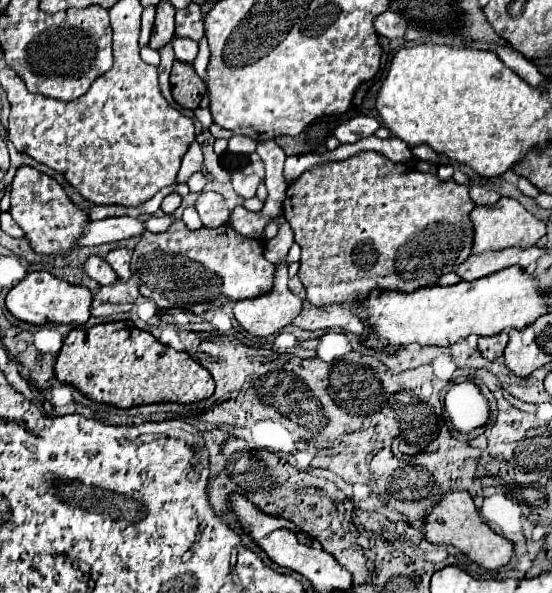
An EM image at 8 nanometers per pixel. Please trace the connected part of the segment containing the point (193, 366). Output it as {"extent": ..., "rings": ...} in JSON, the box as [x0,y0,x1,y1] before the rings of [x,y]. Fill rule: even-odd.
{"extent":[54,320,214,408],"rings":[[[128,320],[70,330],[56,358],[54,374],[90,400],[116,408],[161,402],[190,404],[214,394],[214,378],[206,368],[186,352],[160,344],[152,334],[138,330]]]}

